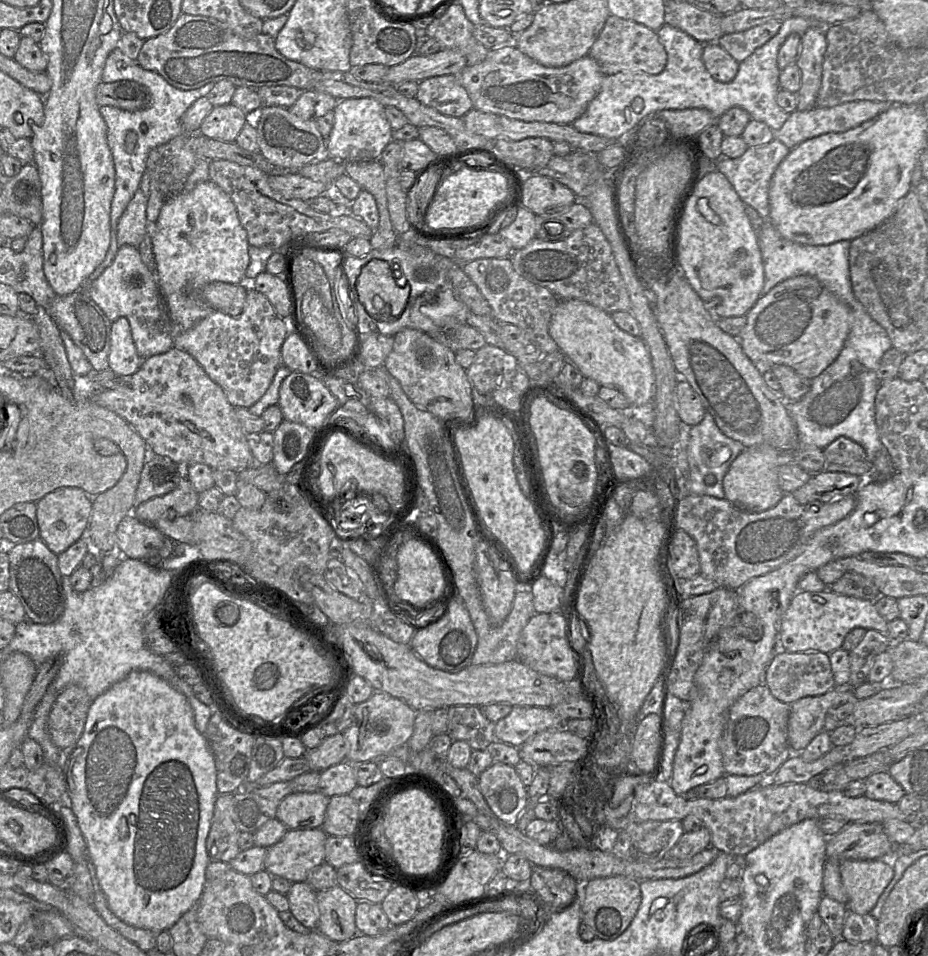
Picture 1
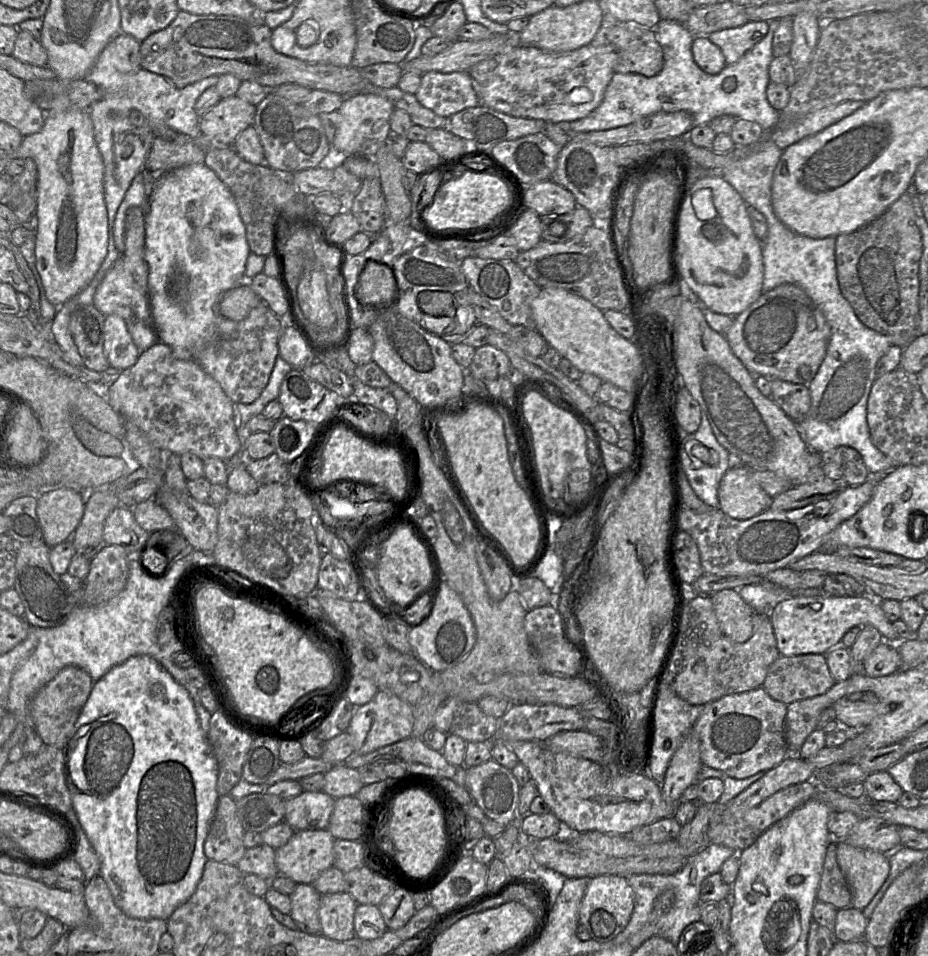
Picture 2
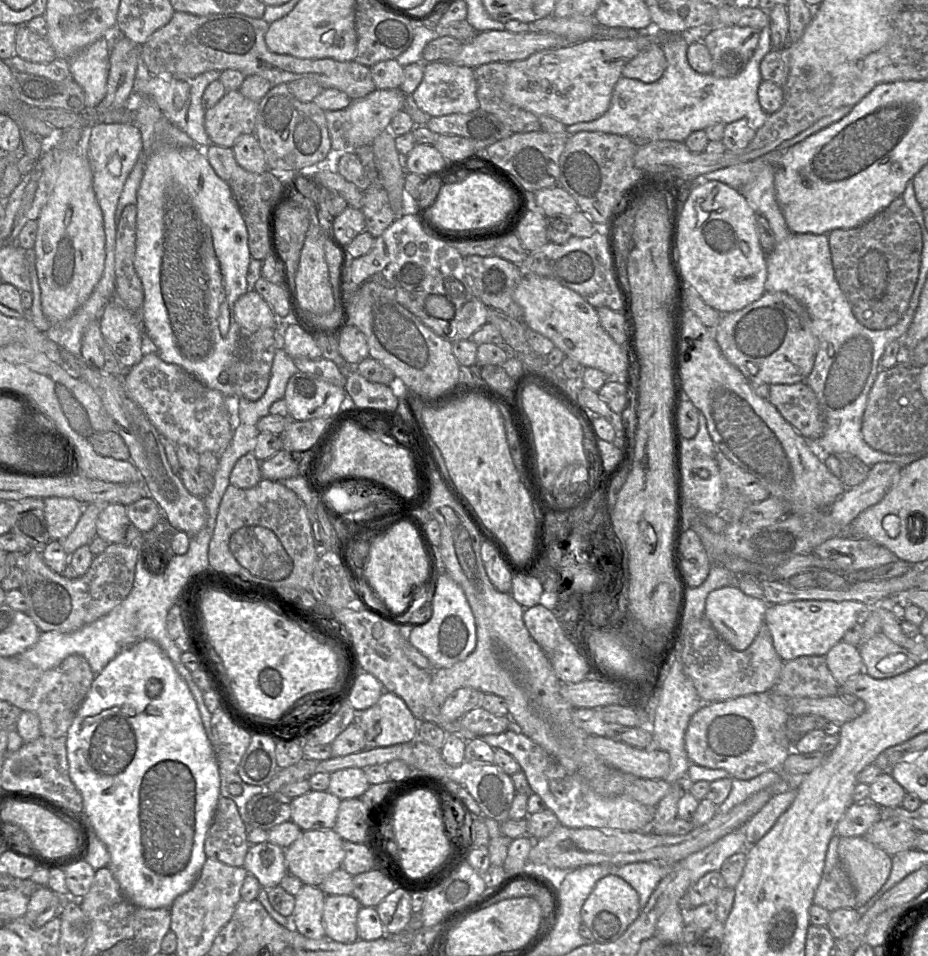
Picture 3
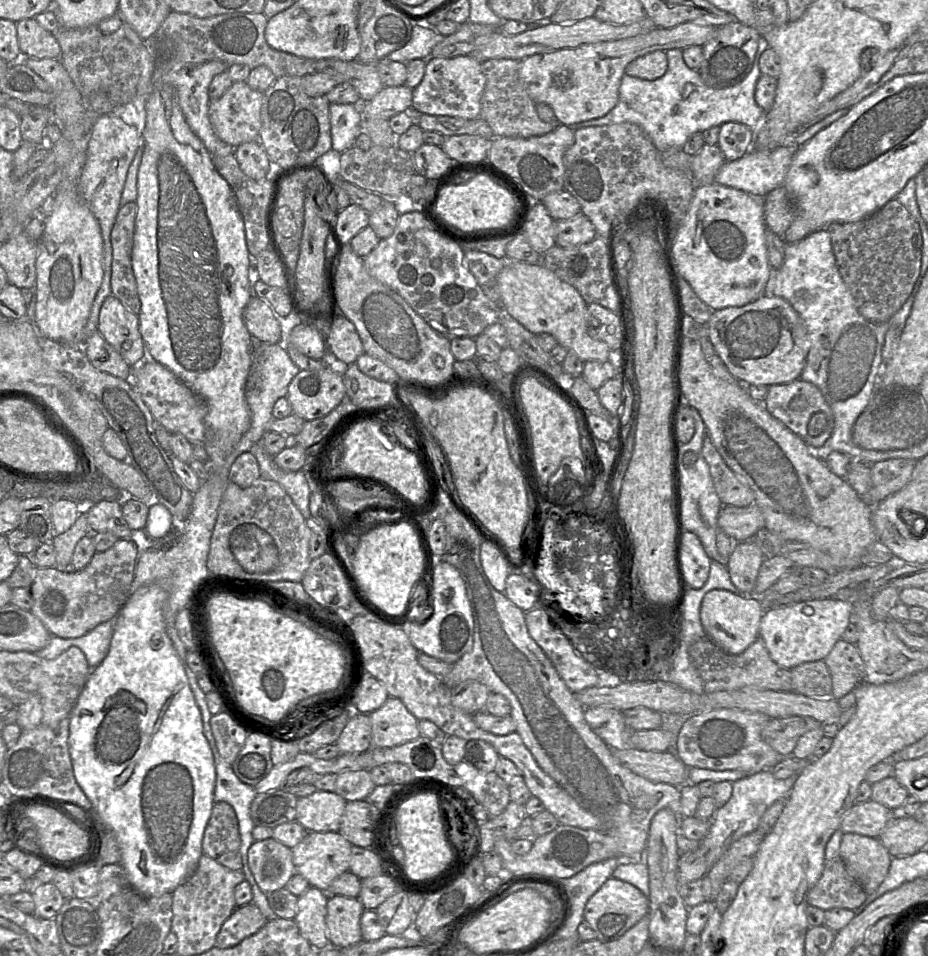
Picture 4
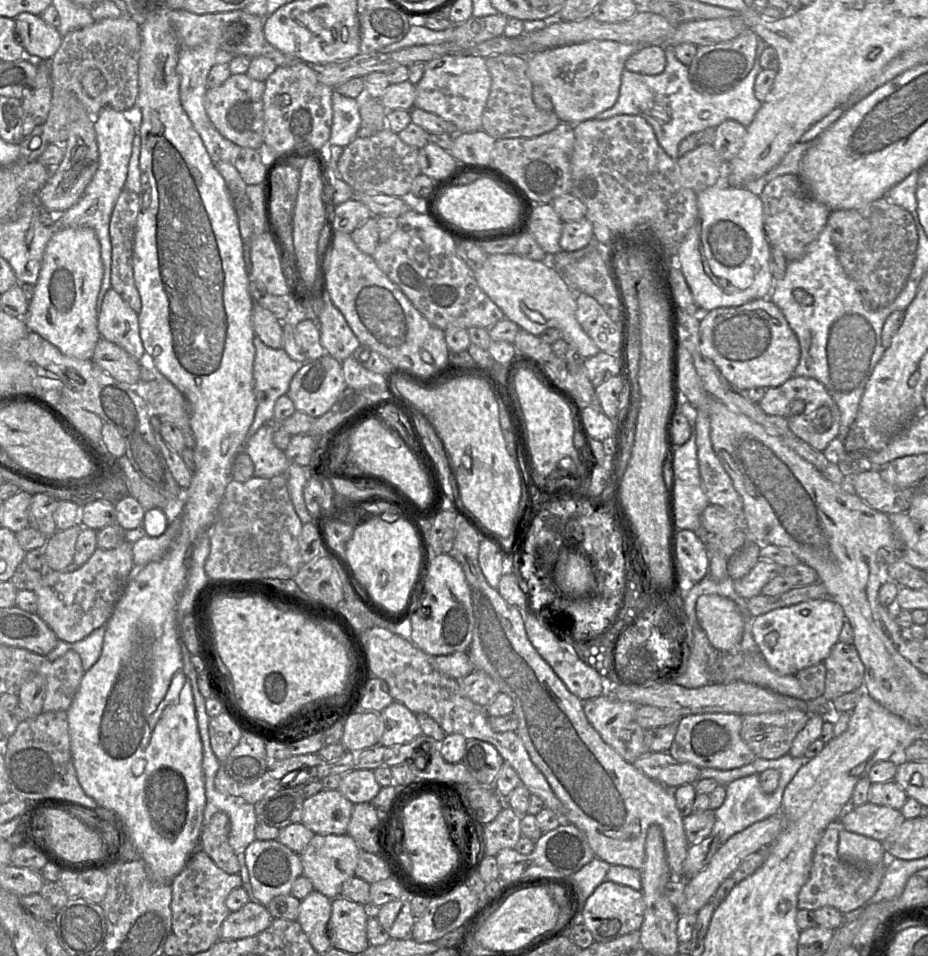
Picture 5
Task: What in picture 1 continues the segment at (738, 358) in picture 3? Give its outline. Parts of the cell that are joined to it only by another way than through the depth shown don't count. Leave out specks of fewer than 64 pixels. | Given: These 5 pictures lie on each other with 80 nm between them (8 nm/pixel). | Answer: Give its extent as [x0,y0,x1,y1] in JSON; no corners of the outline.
[736,275,849,380]

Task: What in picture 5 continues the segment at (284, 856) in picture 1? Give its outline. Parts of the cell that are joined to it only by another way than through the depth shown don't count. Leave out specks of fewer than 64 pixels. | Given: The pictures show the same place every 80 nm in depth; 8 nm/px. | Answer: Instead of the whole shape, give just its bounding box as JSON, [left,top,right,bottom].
[299,834,360,900]

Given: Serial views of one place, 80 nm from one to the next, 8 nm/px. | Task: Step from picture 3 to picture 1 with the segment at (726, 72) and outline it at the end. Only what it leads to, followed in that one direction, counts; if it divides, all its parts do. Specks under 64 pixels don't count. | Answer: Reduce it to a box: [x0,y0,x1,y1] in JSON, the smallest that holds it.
[716,20,781,63]

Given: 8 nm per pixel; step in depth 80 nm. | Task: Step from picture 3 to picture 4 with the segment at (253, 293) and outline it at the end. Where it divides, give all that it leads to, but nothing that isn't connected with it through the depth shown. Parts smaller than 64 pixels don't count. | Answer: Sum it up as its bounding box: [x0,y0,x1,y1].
[244,295,281,344]

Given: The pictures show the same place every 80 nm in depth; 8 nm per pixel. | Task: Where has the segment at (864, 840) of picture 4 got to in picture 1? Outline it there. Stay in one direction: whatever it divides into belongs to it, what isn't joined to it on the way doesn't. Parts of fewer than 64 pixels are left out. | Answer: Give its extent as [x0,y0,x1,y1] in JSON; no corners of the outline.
[839,859,894,914]

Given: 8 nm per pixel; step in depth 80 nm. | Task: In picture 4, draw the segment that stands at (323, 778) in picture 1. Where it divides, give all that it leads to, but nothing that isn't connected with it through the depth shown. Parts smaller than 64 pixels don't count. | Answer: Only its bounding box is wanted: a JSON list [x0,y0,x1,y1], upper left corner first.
[335,770,375,801]

